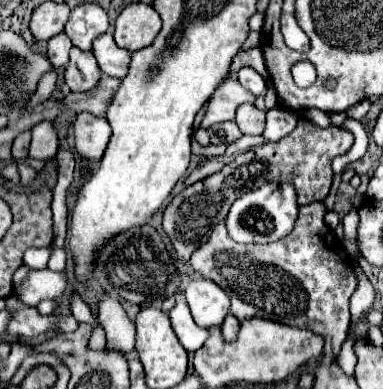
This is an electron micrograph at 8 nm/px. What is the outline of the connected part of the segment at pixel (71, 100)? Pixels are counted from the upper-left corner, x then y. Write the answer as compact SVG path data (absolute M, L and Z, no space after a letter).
M102 76L100 82L96 84L96 88L88 90L88 92L80 92L80 94L72 92L62 102L66 108L70 108L74 112L90 112L94 116L104 116L118 86L120 86L120 78Z

